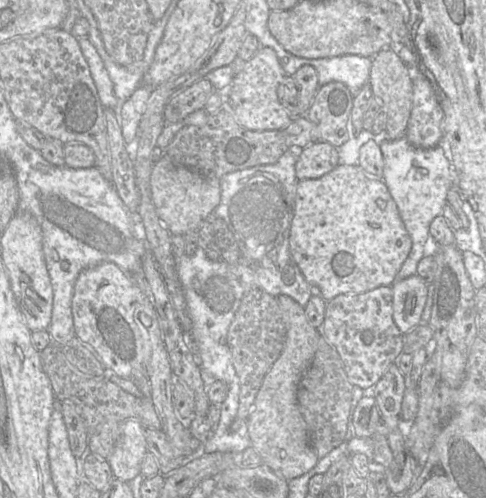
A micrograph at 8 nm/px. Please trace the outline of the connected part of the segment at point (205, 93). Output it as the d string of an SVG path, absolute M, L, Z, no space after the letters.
M208 79L198 80L169 100L163 111L163 121L166 124L176 123L192 112L204 109L213 90L215 89Z

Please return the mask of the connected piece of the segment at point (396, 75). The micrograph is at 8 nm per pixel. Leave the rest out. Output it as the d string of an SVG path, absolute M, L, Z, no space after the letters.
M390 48L382 49L372 57L369 83L371 84L373 96L379 100L381 109L387 115L385 137L376 138L397 140L405 136L412 109L413 85L408 68Z

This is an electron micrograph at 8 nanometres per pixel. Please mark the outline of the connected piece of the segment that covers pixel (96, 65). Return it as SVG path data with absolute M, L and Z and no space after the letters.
M88 37L79 38L79 44L89 65L102 105L104 108L114 109L119 99L114 93L113 83L102 58Z

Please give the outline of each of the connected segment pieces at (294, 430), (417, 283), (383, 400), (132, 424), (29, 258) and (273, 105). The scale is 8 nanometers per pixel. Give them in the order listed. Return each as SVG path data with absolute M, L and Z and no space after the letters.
M281 294L277 296L277 300L287 325L285 346L278 359L273 363L272 367L265 375L246 421L251 446L260 455L262 463L267 465L280 477L289 481L310 471L319 460L309 443L307 425L297 401L297 388L303 374L313 360L320 333L308 322L304 307L293 298Z
M412 275L391 285L393 289L393 319L403 334L421 322L427 299L427 284Z
M397 363L391 364L375 385L374 397L382 423L388 429L399 426L405 389L405 377Z
M125 420L120 424L119 437L106 459L115 479L128 482L140 474L147 452L145 429L138 420Z
M17 213L1 233L2 260L23 320L31 332L48 330L52 317L53 289L43 252L43 233L37 219Z
M261 47L244 63L230 87L229 106L237 122L251 131L283 130L293 121L278 99L277 88L286 75L276 52L270 47Z

